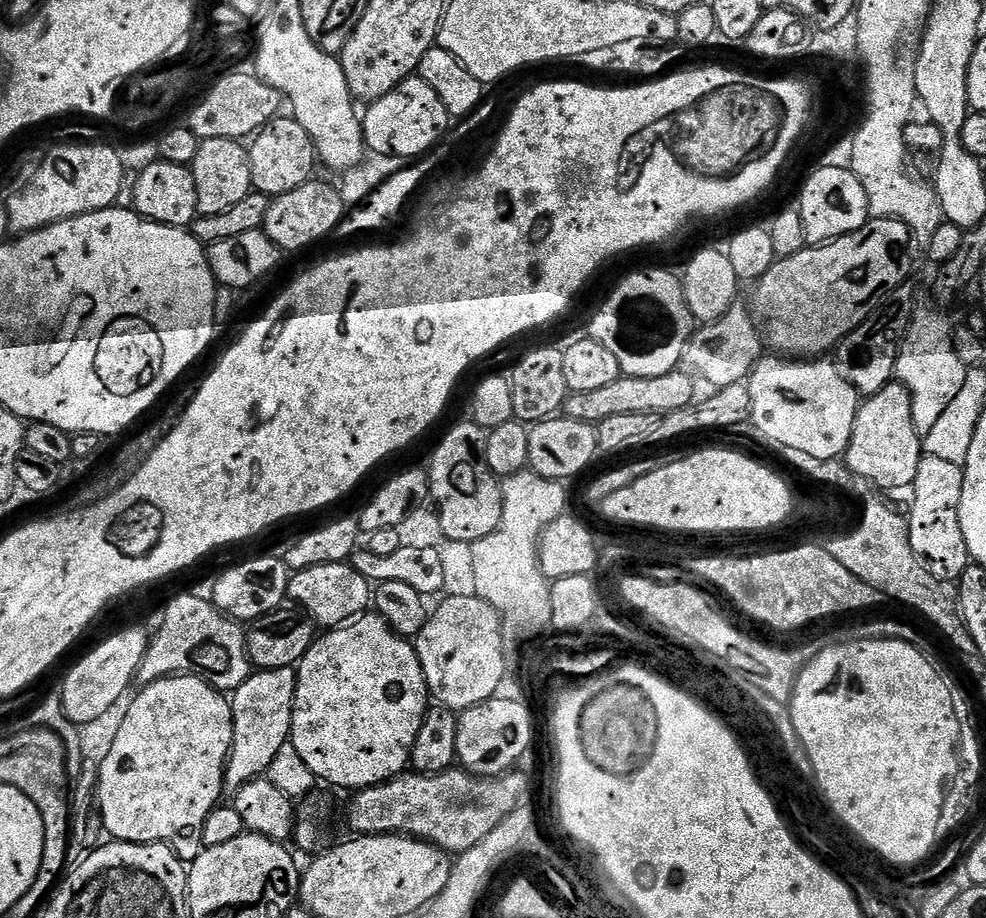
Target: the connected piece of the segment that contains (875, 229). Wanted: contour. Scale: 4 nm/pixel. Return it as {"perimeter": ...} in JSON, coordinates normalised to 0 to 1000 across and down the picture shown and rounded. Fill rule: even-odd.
{"perimeter":[[[881,239],[869,253],[858,255],[849,261],[843,261],[840,266],[831,268],[817,268],[809,277],[805,277],[796,283],[788,282],[786,288],[777,294],[777,298],[772,305],[766,306],[767,314],[767,336],[765,334],[765,344],[773,354],[774,365],[784,375],[788,385],[794,386],[799,390],[832,390],[837,386],[843,385],[851,376],[852,371],[857,370],[864,361],[874,351],[878,351],[884,344],[885,340],[898,330],[908,319],[910,314],[918,313],[921,300],[925,296],[925,279],[921,276],[921,269],[927,266],[927,258],[921,247],[914,240],[889,240]]]}

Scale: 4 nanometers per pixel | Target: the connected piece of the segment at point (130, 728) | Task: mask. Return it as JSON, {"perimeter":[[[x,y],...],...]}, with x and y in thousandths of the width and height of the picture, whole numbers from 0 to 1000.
{"perimeter":[[[169,736],[167,741],[161,741],[156,745],[150,745],[141,751],[143,754],[134,763],[118,803],[114,806],[114,816],[104,820],[102,827],[101,854],[97,857],[97,870],[104,897],[104,905],[115,916],[128,919],[168,919],[184,937],[194,939],[202,935],[208,925],[207,901],[210,892],[224,875],[223,866],[228,866],[229,857],[227,845],[235,822],[235,805],[237,804],[237,786],[235,785],[235,768],[228,755],[222,754],[216,745],[212,745],[206,736]]]}

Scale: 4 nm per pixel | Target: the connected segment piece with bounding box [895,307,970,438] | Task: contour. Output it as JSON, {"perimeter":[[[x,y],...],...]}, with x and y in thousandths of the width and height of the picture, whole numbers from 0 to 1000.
{"perimeter":[[[934,334],[925,345],[925,356],[919,364],[917,375],[911,386],[908,413],[923,425],[923,434],[927,442],[927,464],[936,477],[947,468],[951,455],[959,451],[960,444],[976,426],[976,416],[980,416],[981,399],[972,390],[972,381],[968,381],[965,353],[953,340],[945,336]]]}

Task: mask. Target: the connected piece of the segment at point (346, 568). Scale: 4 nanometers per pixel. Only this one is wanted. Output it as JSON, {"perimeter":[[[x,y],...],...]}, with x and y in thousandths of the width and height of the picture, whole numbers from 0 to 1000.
{"perimeter":[[[356,613],[328,614],[299,624],[293,631],[292,654],[305,658],[324,683],[326,680],[326,685],[336,686],[370,670],[378,657],[379,641]]]}

